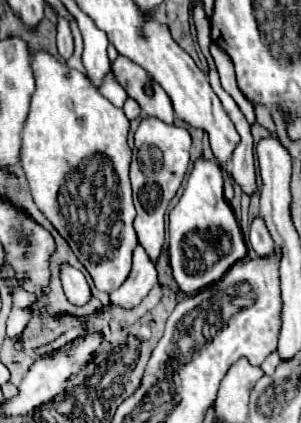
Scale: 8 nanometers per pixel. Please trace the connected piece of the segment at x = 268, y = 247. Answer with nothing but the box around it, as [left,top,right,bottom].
[250,217,276,257]

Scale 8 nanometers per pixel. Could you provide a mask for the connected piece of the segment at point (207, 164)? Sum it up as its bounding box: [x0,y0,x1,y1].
[168,157,246,295]

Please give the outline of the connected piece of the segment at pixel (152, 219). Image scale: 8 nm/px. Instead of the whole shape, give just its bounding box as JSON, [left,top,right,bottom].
[130,117,190,259]

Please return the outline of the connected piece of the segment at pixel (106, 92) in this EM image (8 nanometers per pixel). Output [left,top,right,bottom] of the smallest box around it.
[100,71,128,109]

